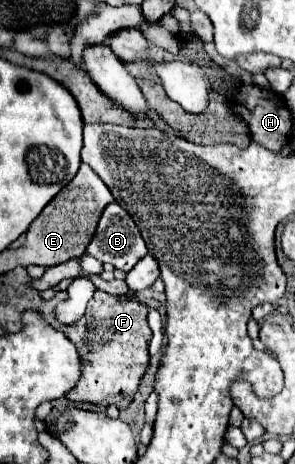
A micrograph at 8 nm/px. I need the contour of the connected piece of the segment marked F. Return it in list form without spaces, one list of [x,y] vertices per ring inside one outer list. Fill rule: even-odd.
[[[97,291],[95,297],[87,305],[87,313],[81,317],[75,325],[59,325],[55,327],[61,331],[79,351],[81,355],[81,377],[77,385],[65,395],[69,401],[87,401],[99,407],[115,405],[119,409],[129,407],[133,401],[133,395],[137,393],[139,381],[147,371],[147,359],[149,359],[149,341],[151,341],[151,329],[147,325],[147,307],[137,301],[119,301],[115,295],[109,295],[105,291]]]

